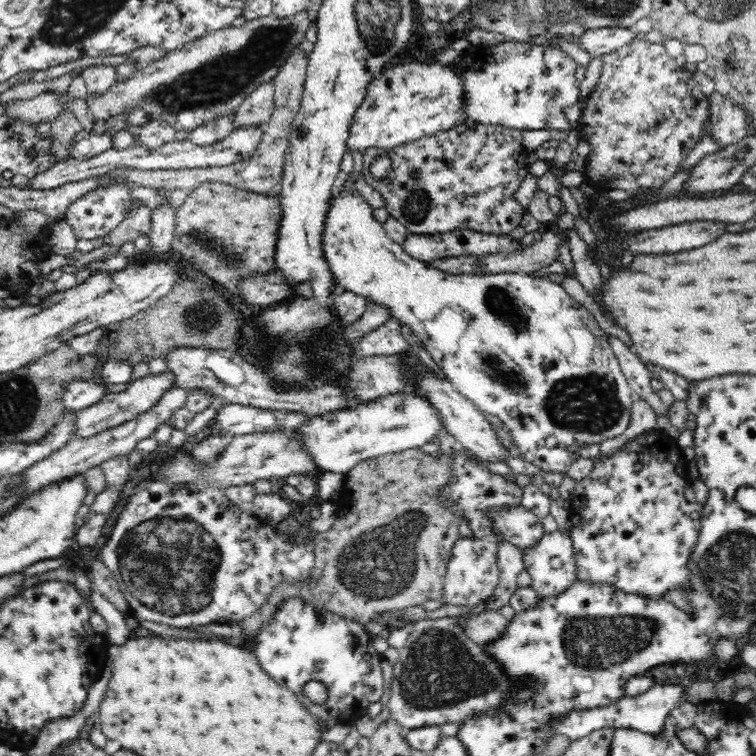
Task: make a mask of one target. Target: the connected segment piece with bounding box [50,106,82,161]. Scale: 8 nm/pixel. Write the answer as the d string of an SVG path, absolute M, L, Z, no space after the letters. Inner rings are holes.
M65 106L64 110L56 116L55 120L52 120L51 123L51 132L50 135L53 138L53 145L51 146L51 152L53 152L53 156L55 156L55 160L63 161L68 159L68 146L70 146L70 142L72 142L72 138L76 136L76 132L80 132L82 130L82 126L76 120L76 116L74 113L67 109Z

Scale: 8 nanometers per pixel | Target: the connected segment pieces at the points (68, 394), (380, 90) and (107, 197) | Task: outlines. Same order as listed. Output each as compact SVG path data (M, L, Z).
M76 380L66 386L62 400L66 409L79 411L101 401L108 393L100 381Z
M406 63L384 69L382 78L371 80L366 96L355 112L347 148L351 151L366 148L387 151L401 144L447 131L466 120L463 78L455 69L440 63Z
M114 183L107 187L100 187L75 200L68 207L64 220L73 228L77 239L104 238L126 218L126 215L131 210L133 199L131 185L128 183Z

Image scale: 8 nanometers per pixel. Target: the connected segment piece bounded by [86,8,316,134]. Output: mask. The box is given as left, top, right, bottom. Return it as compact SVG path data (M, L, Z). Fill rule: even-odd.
M304 8L288 16L276 16L272 13L264 18L247 20L240 27L220 28L190 40L178 50L168 52L161 60L143 64L141 69L133 72L130 79L124 82L116 80L102 96L88 94L86 97L88 114L93 119L105 121L111 116L128 112L134 106L140 106L148 114L162 118L172 126L184 126L186 133L190 134L200 125L224 115L232 115L260 84L270 83L288 56L292 56L296 47L302 46L304 41L302 34L305 34L314 22L316 18L310 19L307 9Z

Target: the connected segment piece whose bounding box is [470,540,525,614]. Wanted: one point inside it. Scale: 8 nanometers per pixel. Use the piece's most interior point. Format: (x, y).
(510, 560)

